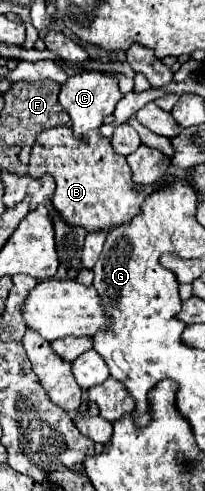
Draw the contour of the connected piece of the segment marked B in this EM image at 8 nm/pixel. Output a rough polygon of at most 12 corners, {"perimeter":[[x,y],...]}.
{"perimeter":[[92,131],[36,137],[28,175],[56,181],[66,225],[112,231],[164,183],[136,185]]}

